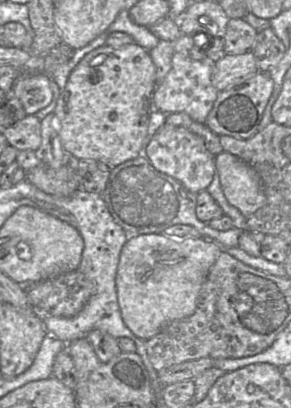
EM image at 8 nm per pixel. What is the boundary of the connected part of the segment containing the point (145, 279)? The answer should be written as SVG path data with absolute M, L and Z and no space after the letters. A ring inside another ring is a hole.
M153 233L129 238L121 250L116 275L117 297L126 326L137 337L147 341L169 324L191 316L207 276L222 250L218 243L204 237L173 238L164 233Z

